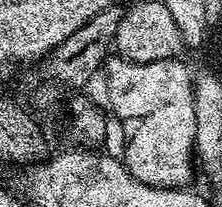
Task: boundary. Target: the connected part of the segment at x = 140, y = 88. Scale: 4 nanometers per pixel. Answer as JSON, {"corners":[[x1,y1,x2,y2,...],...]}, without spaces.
{"corners":[[112,54,107,57,104,65,104,77,106,76,106,92,108,94,108,102,113,114,122,126,122,134,124,136,124,154,122,153,122,161,126,166,127,171,136,181,142,182,144,185,152,185,157,188,184,188,192,176,194,171,194,136,195,136,195,104,194,104,194,85,193,73,191,69,187,69,182,60,175,58,161,59,159,62,150,63,134,63,131,60,126,60,122,56]]}

